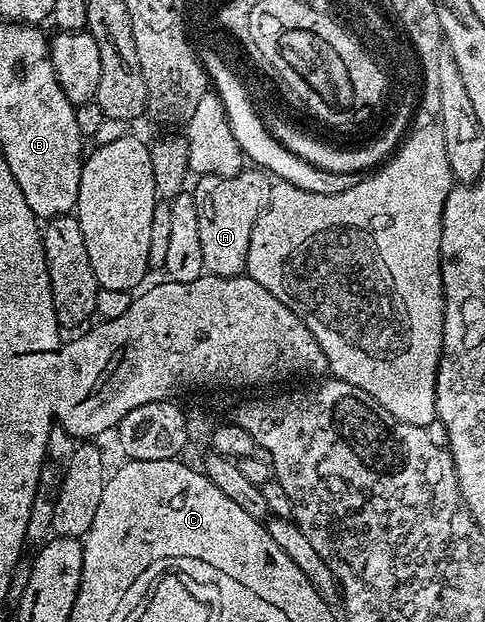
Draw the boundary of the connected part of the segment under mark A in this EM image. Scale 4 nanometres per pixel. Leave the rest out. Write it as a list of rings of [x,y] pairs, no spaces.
[[[244,168],[237,172],[237,176],[205,176],[196,183],[193,193],[197,204],[203,269],[218,278],[240,277],[247,269],[253,228],[269,204],[272,179],[262,169]]]

